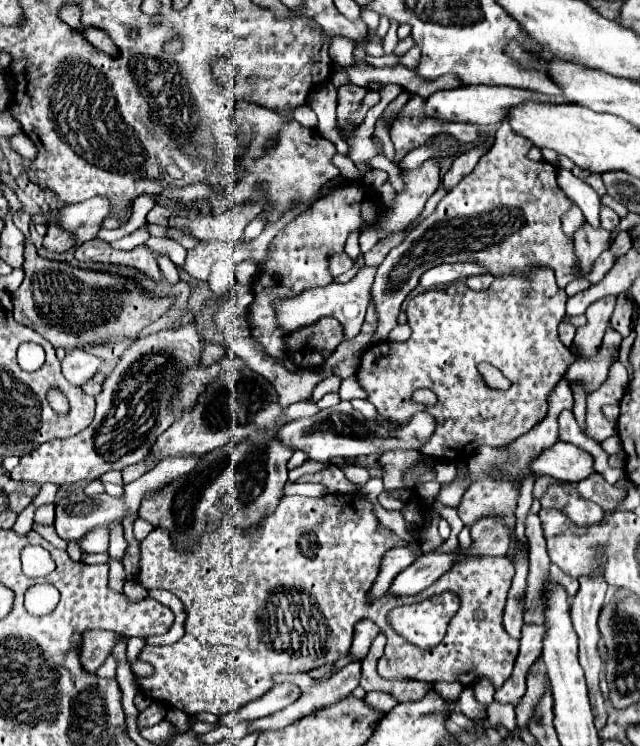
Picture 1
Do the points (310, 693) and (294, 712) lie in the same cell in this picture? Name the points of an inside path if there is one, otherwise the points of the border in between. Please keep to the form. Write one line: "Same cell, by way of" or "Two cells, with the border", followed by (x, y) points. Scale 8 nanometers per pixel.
Same cell, by way of (303, 704)

